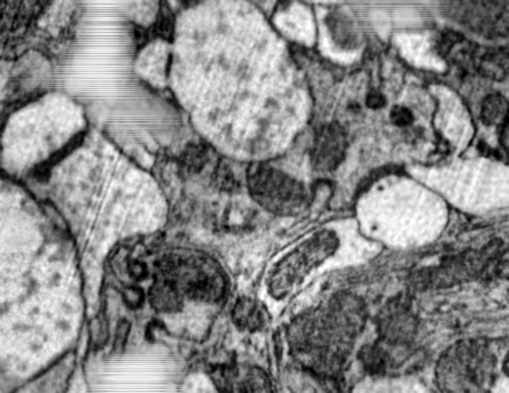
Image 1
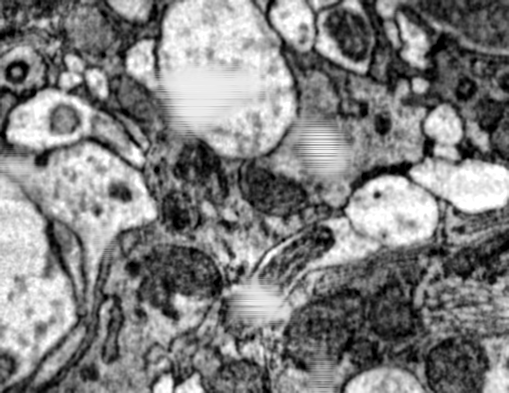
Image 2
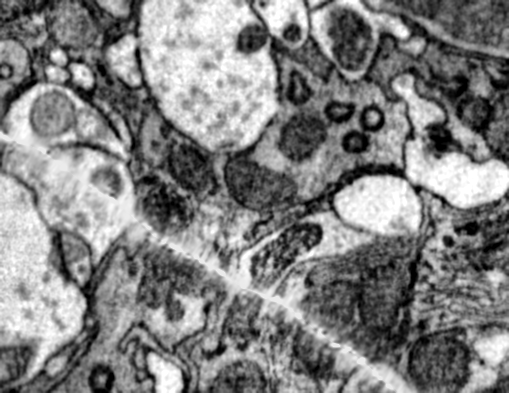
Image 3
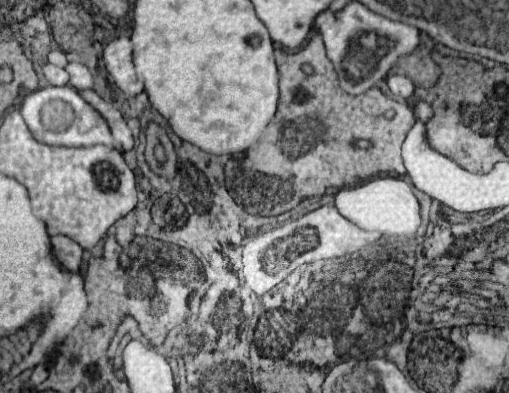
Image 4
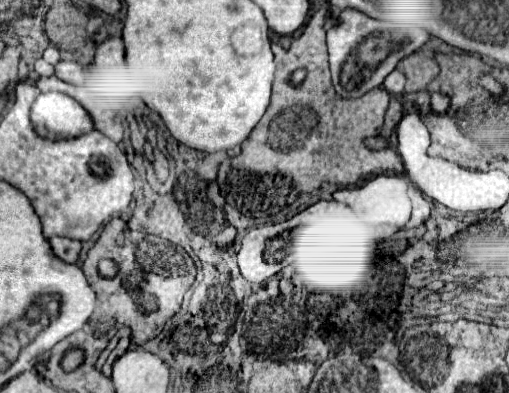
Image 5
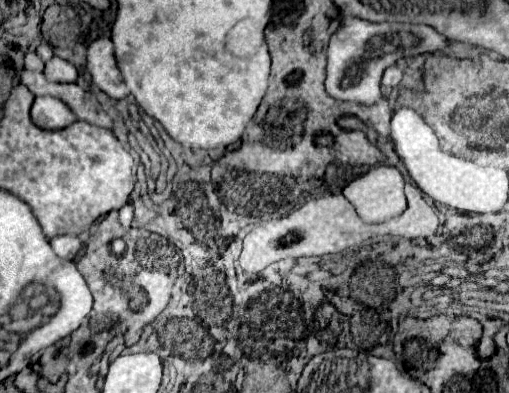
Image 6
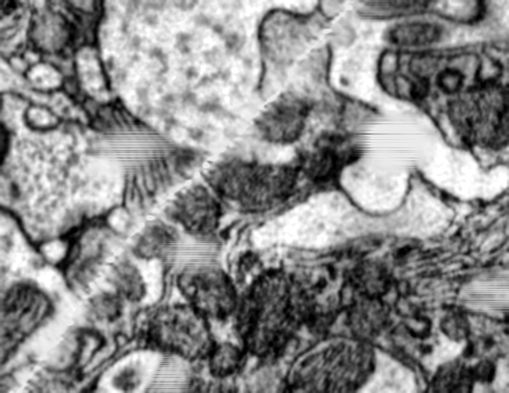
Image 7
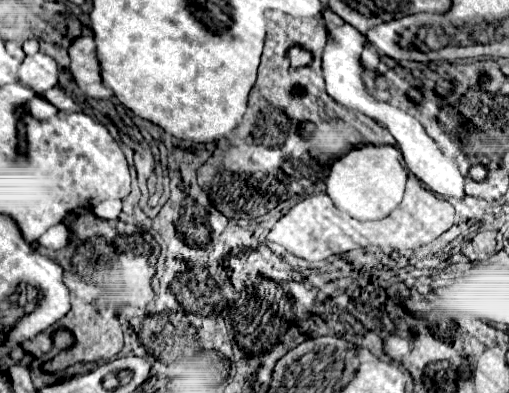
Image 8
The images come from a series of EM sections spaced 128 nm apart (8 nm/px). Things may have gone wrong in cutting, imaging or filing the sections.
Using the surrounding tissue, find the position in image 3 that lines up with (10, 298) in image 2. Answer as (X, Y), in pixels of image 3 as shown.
(17, 302)

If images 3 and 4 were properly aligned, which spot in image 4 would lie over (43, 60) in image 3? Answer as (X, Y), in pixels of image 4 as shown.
(50, 64)

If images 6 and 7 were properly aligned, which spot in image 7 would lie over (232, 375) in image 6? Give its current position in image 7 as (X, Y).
(237, 369)

